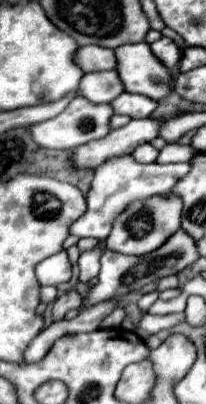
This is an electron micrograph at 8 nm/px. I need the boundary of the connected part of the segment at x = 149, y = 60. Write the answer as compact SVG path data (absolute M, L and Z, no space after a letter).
M146 41L118 47L116 59L120 79L128 93L138 93L160 101L174 89L174 79L168 67L156 61L156 55Z

